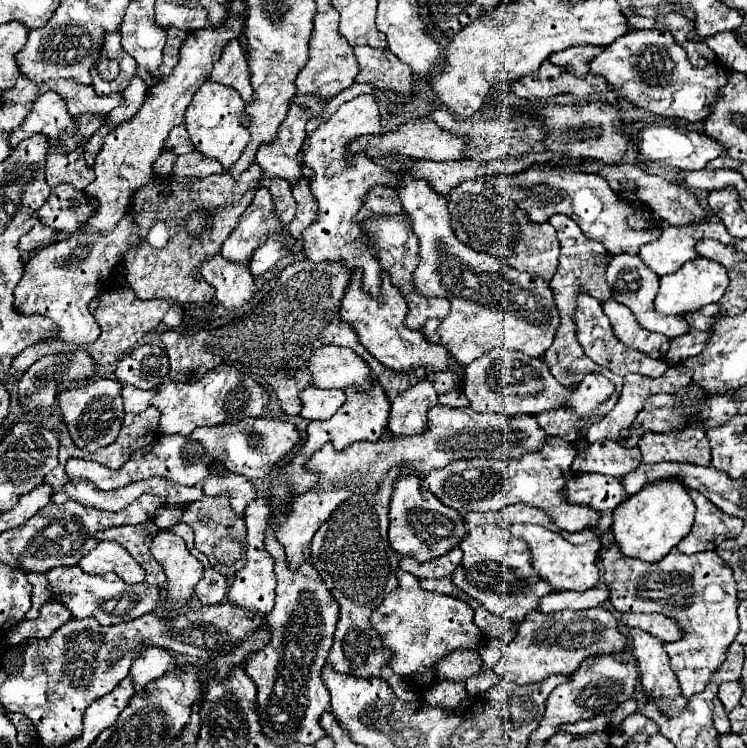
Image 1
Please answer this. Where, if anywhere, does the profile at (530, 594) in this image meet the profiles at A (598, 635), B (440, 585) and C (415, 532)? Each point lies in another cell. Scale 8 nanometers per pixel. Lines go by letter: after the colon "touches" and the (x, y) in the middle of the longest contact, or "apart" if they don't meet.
A: touches (525, 617)
B: touches (459, 588)
C: touches (464, 538)

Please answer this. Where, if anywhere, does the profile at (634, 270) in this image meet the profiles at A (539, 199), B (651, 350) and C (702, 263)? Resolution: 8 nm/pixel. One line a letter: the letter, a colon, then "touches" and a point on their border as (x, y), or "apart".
A: touches (625, 253)
B: touches (639, 322)
C: touches (657, 309)

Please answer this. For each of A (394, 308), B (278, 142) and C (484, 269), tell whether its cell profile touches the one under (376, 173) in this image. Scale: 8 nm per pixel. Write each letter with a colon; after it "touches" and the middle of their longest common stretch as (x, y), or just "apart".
A: touches (364, 287)
B: touches (303, 143)
C: touches (397, 178)

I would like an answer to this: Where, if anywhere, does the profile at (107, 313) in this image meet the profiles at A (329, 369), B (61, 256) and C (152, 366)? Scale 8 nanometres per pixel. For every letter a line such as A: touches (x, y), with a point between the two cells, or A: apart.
A: apart
B: touches (93, 316)
C: touches (124, 355)

